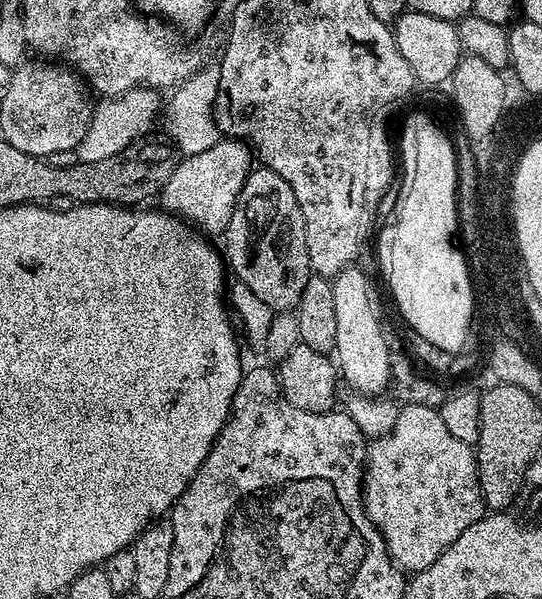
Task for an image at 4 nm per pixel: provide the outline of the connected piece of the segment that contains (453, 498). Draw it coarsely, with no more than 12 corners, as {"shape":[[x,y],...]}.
{"shape":[[438,409],[369,445],[368,518],[423,572],[487,511]]}

